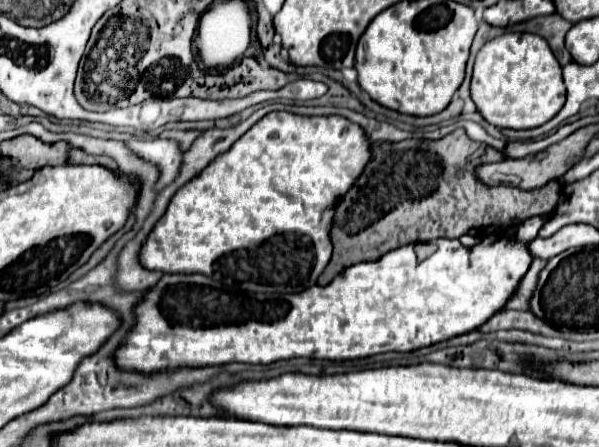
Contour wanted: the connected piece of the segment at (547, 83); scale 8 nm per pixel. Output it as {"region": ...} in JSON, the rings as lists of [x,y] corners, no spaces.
{"region":[[[506,32],[488,40],[474,62],[472,100],[496,128],[536,128],[552,120],[566,102],[562,68],[548,42],[530,32]]]}

